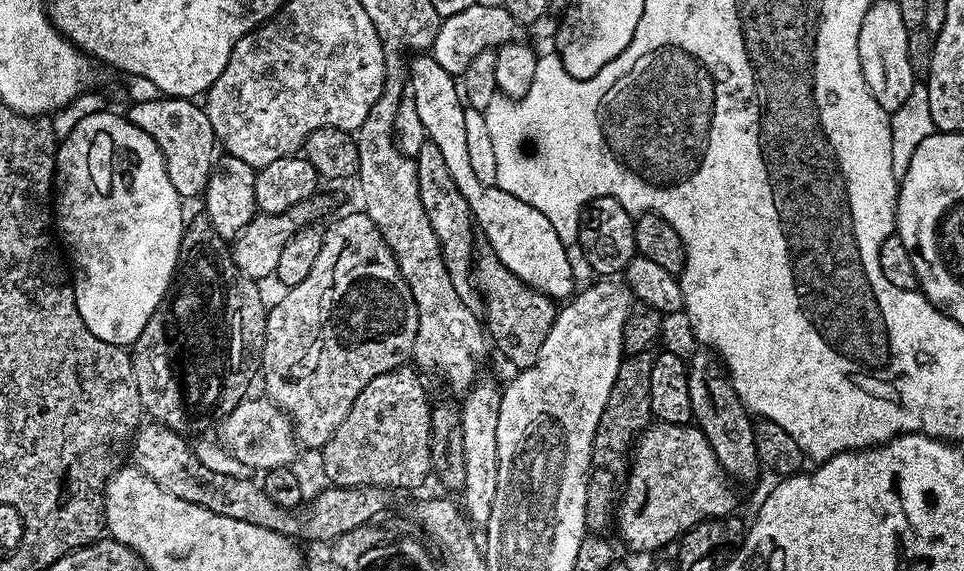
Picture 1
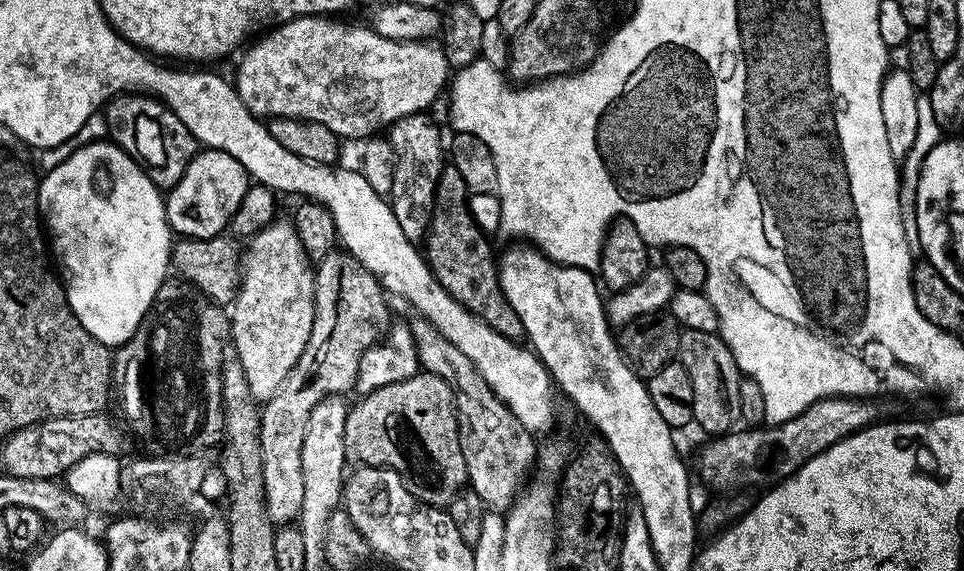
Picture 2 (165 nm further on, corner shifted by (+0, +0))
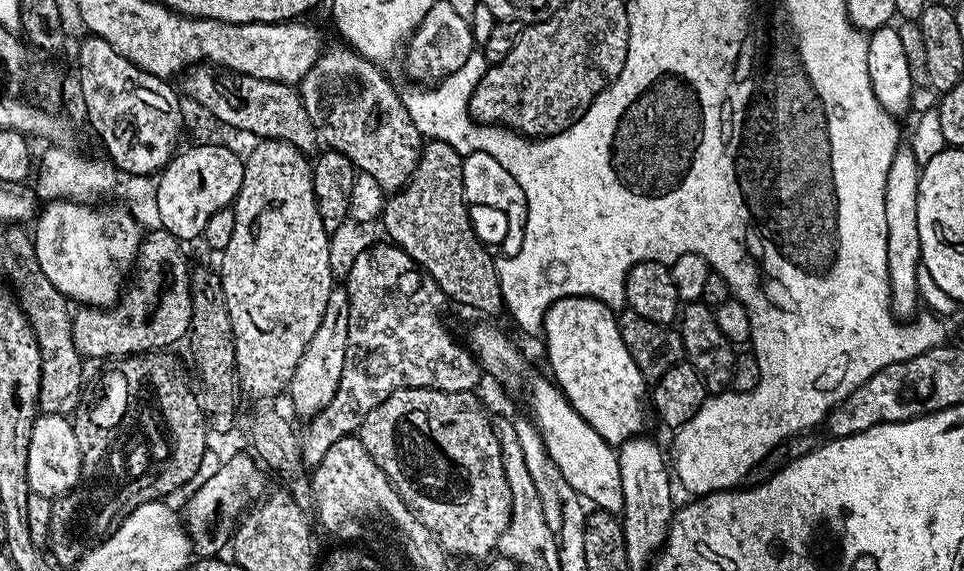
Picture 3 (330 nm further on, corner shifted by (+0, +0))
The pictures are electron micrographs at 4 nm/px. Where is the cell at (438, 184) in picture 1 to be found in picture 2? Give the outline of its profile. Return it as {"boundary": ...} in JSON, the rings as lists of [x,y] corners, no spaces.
{"boundary":[[[417,114],[394,121],[387,129],[386,139],[396,151],[394,186],[390,193],[394,218],[398,218],[398,226],[402,226],[402,234],[406,234],[408,240],[423,241],[436,203],[436,183],[446,167],[440,154],[440,132],[428,114]]]}

